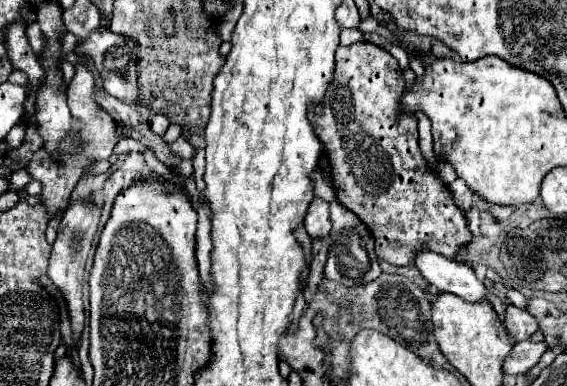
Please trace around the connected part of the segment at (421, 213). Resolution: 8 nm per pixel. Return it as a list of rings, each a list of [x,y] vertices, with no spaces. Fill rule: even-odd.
[[[358,42],[336,50],[334,82],[326,90],[324,106],[308,108],[308,120],[314,126],[318,140],[324,144],[330,162],[330,180],[336,190],[336,200],[352,210],[372,232],[376,240],[376,256],[396,266],[412,266],[412,258],[420,244],[450,260],[458,250],[472,240],[464,212],[454,204],[450,190],[440,182],[436,172],[426,168],[418,148],[418,122],[412,114],[400,112],[400,96],[404,94],[404,76],[398,62],[382,48]]]

